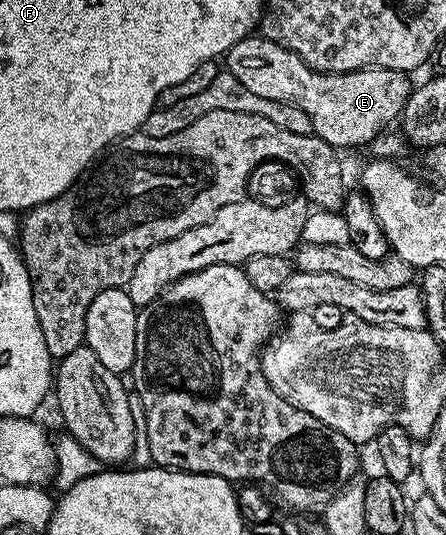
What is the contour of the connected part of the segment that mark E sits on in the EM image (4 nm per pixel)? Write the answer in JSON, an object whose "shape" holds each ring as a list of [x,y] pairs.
{"shape":[[[251,36],[237,42],[234,47],[226,51],[224,66],[229,74],[240,80],[240,84],[244,84],[244,88],[248,88],[253,97],[281,102],[287,107],[299,106],[310,117],[310,122],[314,125],[313,133],[335,148],[362,146],[365,142],[366,145],[373,143],[374,139],[389,127],[386,125],[401,115],[406,100],[412,93],[412,85],[410,86],[409,80],[406,79],[409,77],[401,70],[371,68],[349,70],[347,74],[324,74],[311,70],[308,64],[304,64],[304,60],[300,60],[300,56],[285,50],[282,46],[277,46],[272,39],[265,36]]]}

